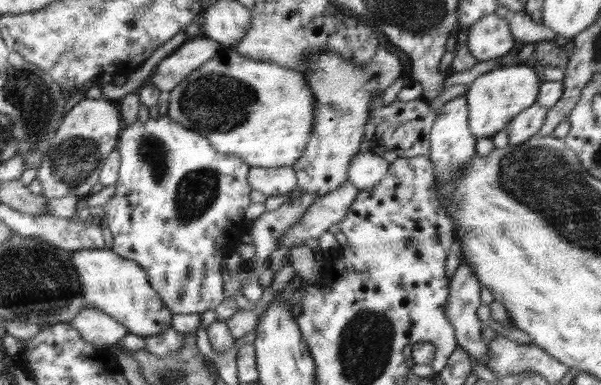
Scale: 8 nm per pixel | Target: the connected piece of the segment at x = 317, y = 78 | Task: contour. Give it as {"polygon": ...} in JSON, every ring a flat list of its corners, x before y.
{"polygon":[[380,46,372,62,362,68,355,67,331,52,313,54,304,78,316,98,315,123,310,141,302,157,292,165,296,173,297,188,303,193,326,195,348,181,348,167,359,153,365,126,369,117,368,102,372,94,383,91,403,75,402,59,396,51]]}

